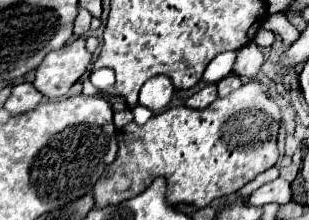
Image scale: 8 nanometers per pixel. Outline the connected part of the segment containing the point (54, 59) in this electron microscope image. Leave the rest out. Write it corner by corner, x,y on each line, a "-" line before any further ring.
84,39
68,41
62,49
50,51
36,69
34,87
44,97
62,97
88,69
92,53
86,51

